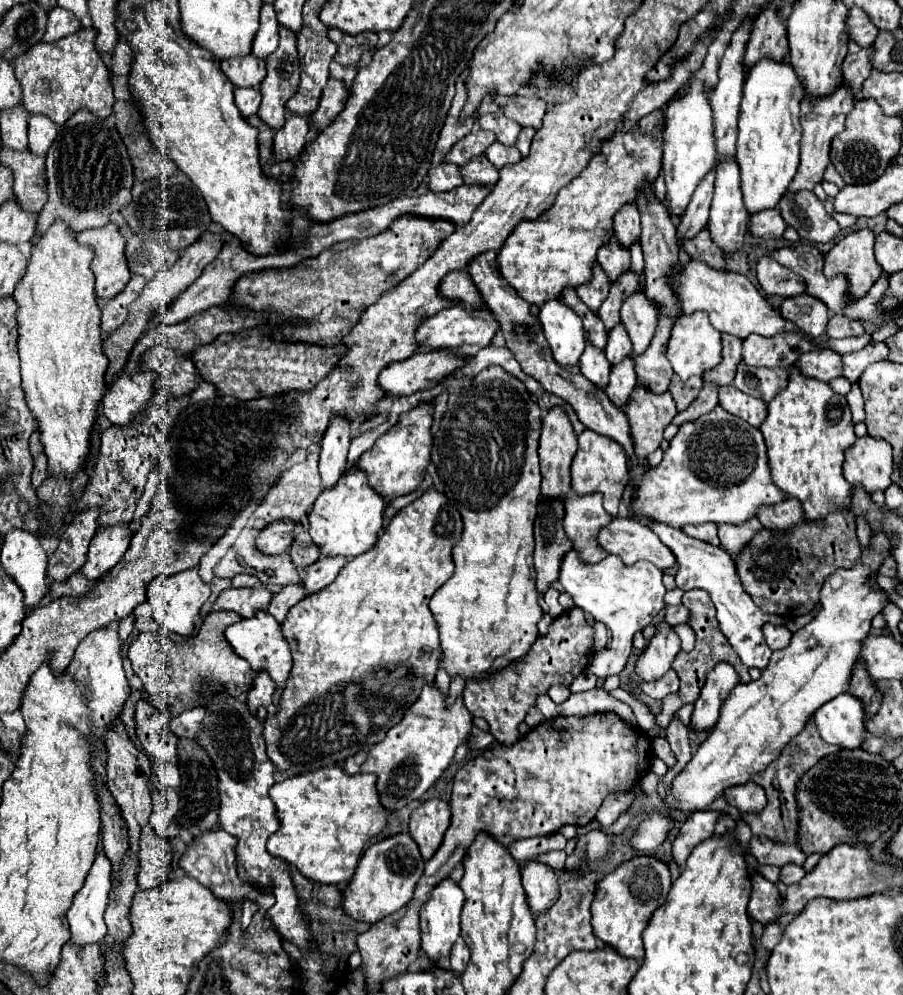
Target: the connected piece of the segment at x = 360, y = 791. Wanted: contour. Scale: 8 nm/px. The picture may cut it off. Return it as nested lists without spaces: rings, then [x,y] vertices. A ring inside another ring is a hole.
[[[340,766],[320,768],[276,782],[270,798],[280,816],[280,830],[270,836],[268,852],[294,864],[306,878],[322,884],[348,882],[370,838],[388,826],[388,814],[376,796],[376,776],[346,774]]]

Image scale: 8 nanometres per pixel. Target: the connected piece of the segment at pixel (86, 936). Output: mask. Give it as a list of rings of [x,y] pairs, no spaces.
[[[104,852],[96,854],[96,860],[84,880],[84,886],[74,894],[74,902],[68,910],[72,942],[78,946],[98,942],[106,936],[104,908],[108,906],[112,862]]]

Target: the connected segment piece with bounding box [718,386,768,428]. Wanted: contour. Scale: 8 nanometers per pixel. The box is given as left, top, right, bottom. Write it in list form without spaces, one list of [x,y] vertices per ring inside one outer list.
[[[724,386],[724,388],[720,388],[720,396],[718,396],[718,398],[720,398],[720,406],[722,406],[724,410],[728,410],[728,412],[734,414],[734,416],[744,418],[748,424],[752,424],[752,426],[756,426],[756,428],[762,424],[762,420],[764,420],[766,414],[768,414],[764,402],[756,400],[754,396],[748,396],[748,394],[744,394],[744,392],[740,392],[740,390],[734,388],[734,386]]]

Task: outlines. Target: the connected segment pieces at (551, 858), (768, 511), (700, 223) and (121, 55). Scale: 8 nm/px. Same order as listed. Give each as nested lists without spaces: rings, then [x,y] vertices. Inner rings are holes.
[[[554,850],[554,852],[548,852],[548,854],[542,854],[538,856],[540,862],[556,868],[556,870],[562,870],[564,868],[564,860],[566,860],[566,852],[564,850]]]
[[[788,496],[786,502],[776,506],[762,506],[758,510],[758,520],[768,530],[788,530],[794,528],[796,524],[806,522],[804,510],[800,508],[800,502],[794,496]]]
[[[708,172],[704,180],[696,186],[696,192],[692,194],[692,200],[682,216],[680,228],[678,228],[678,238],[692,238],[696,236],[706,224],[708,224],[708,212],[712,204],[712,192],[714,192],[714,180],[716,174]]]
[[[120,40],[112,52],[112,60],[108,58],[108,66],[112,66],[112,72],[116,76],[128,76],[130,74],[130,64],[132,64],[132,56],[134,56],[134,50],[132,46],[126,42],[126,40]]]

